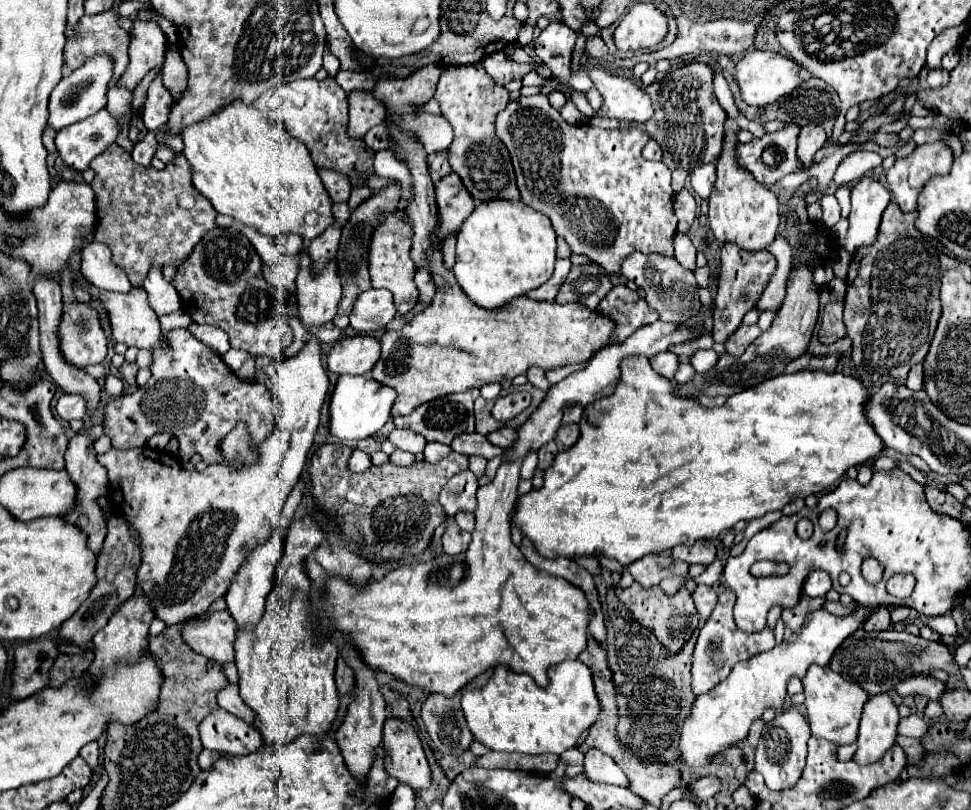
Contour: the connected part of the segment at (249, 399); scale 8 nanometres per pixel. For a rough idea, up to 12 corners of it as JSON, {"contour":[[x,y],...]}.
{"contour":[[187,329],[163,331],[151,379],[103,409],[115,449],[157,433],[229,465],[219,445],[273,433],[265,385]]}

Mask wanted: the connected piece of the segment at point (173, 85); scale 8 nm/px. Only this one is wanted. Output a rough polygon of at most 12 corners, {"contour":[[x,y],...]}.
{"contour":[[167,53],[165,87],[185,93],[187,69],[179,53]]}

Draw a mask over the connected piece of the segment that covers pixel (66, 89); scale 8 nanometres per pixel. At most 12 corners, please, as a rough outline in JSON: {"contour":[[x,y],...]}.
{"contour":[[89,57],[49,99],[49,127],[83,121],[107,103],[111,57]]}

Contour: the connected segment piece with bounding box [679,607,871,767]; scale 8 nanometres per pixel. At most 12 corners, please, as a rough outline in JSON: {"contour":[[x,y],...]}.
{"contour":[[811,611],[791,641],[737,663],[697,697],[679,749],[691,767],[745,739],[787,679],[869,617]]}

